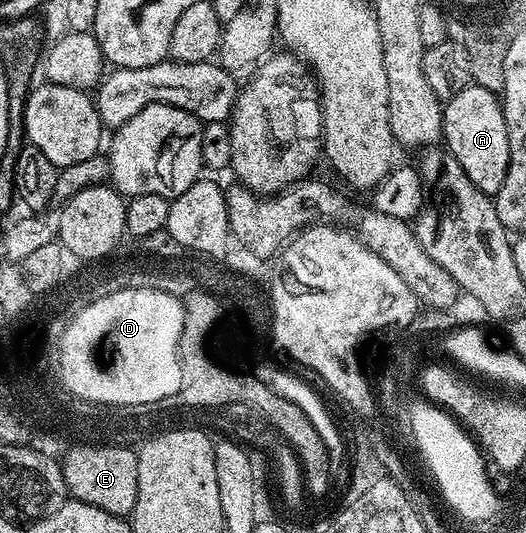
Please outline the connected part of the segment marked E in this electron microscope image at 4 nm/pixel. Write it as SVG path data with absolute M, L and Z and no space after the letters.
M76 443L61 456L61 467L70 499L97 506L114 516L130 517L137 502L137 452L110 444Z

